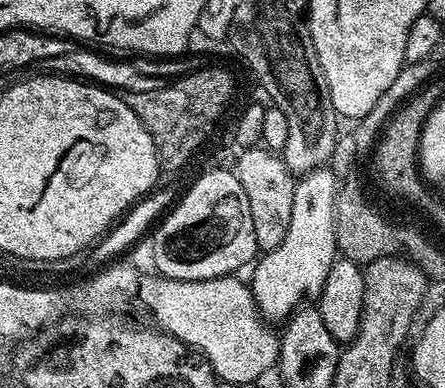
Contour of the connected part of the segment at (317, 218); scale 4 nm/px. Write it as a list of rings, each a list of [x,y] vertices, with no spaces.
[[[326,166],[317,168],[315,172],[309,172],[295,183],[292,222],[288,222],[288,234],[284,234],[284,242],[280,242],[276,250],[262,252],[260,259],[253,265],[254,280],[249,281],[250,290],[254,293],[259,312],[267,321],[285,321],[305,301],[302,300],[305,296],[310,299],[307,301],[317,301],[322,295],[328,270],[339,259],[334,229],[334,195],[340,180],[330,170]]]

